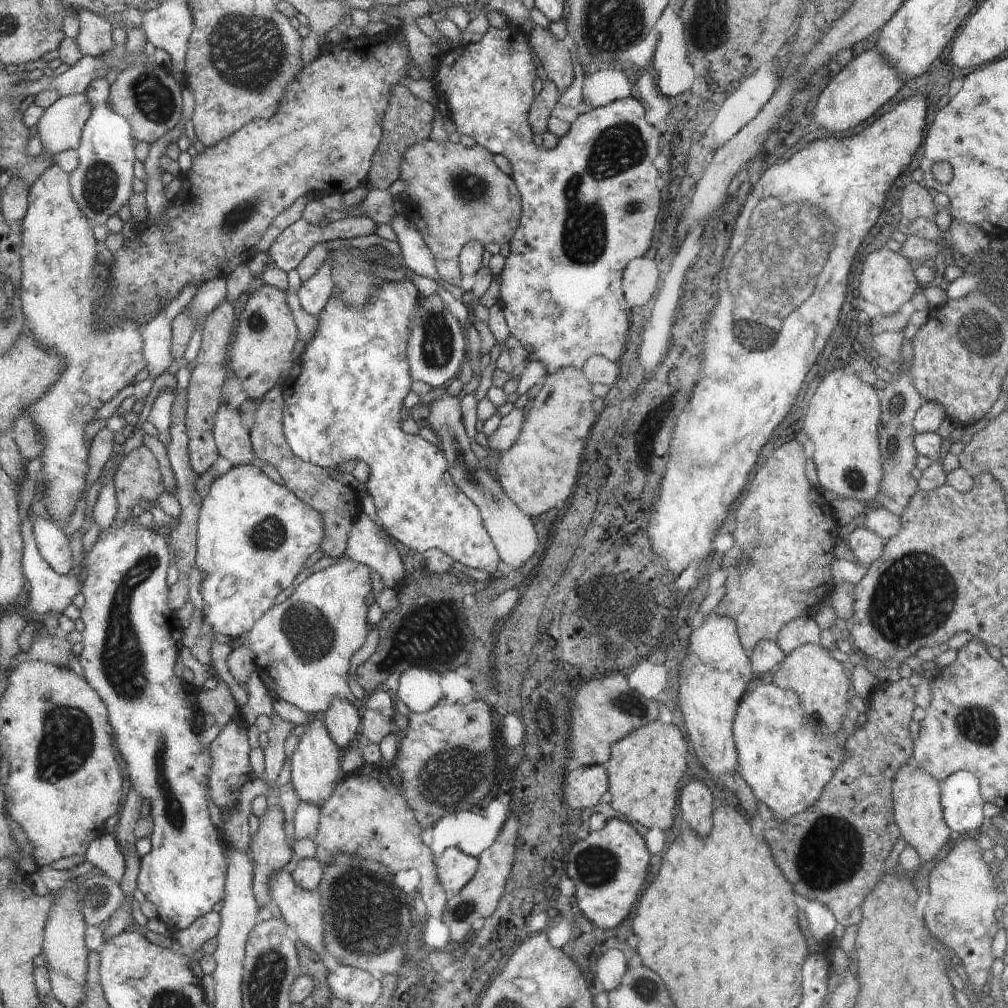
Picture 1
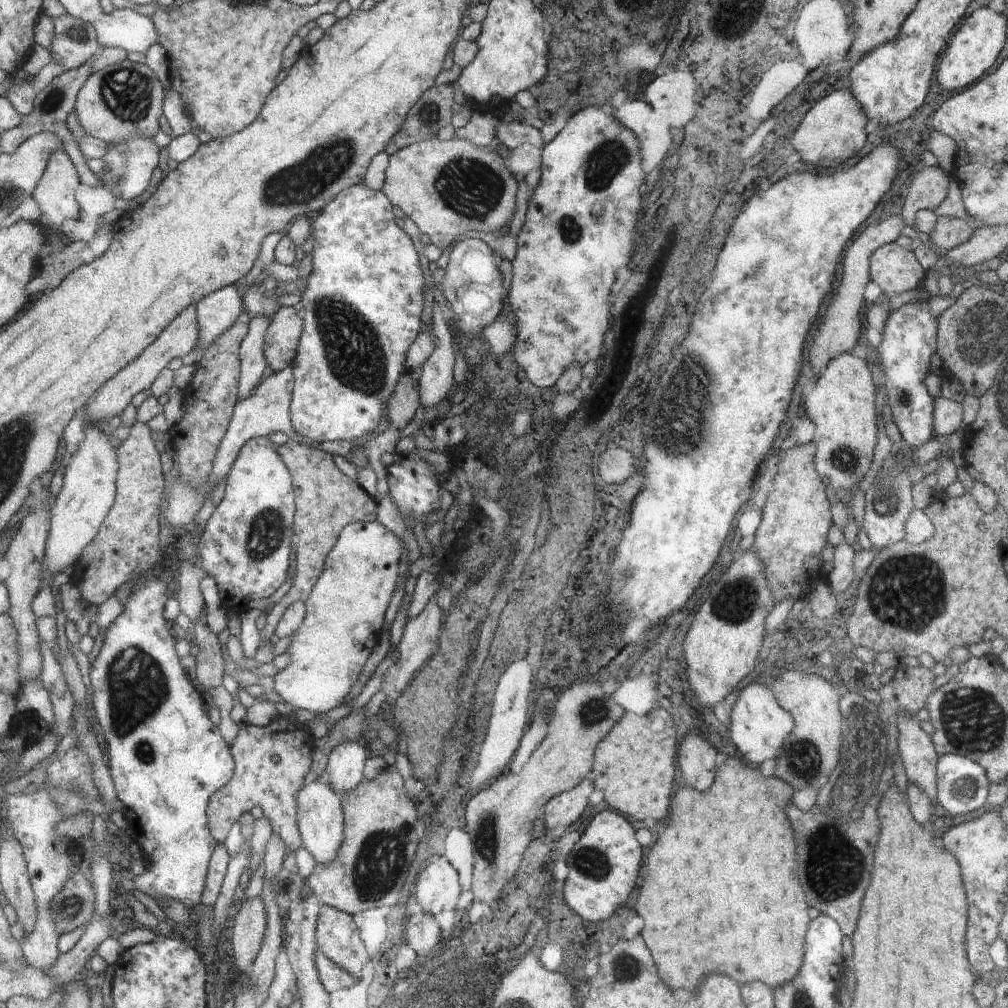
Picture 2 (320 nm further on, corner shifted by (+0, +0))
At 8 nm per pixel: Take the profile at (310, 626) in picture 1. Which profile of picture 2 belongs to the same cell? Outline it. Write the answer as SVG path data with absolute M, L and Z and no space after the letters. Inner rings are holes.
M378 521L350 523L342 529L335 547L326 557L320 578L305 600L307 613L304 622L292 634L294 640L288 652L292 654L291 662L273 676L276 694L293 709L304 708L308 712L326 715L328 710L342 705L379 640L384 613L399 579L402 550L401 540Z

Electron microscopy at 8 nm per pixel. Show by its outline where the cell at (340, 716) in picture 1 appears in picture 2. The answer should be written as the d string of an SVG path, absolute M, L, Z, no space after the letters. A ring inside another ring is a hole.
M365 742L340 743L329 754L324 779L327 785L342 794L354 790L364 780L364 763L371 756Z

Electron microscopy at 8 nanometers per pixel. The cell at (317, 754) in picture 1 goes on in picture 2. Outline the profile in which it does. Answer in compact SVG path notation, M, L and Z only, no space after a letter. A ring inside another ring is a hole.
M311 777L297 794L297 825L303 847L311 852L316 864L331 863L344 838L341 797L327 785L324 777Z

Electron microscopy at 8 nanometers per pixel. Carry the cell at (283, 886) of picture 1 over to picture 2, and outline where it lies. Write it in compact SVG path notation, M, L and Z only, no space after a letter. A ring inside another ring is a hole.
M322 905L316 923L315 937L317 946L324 953L324 956L332 960L336 966L339 966L341 969L348 972L348 974L351 974L359 982L362 968L364 968L364 964L370 959L368 958L366 947L364 947L364 943L360 938L356 923L352 919L352 915Z

